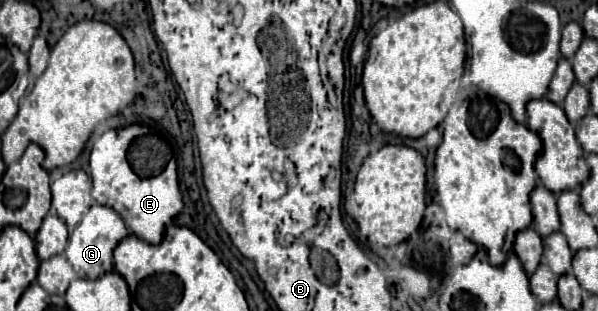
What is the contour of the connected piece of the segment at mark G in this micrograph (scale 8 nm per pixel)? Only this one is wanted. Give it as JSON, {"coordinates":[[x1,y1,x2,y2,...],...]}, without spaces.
{"coordinates":[[92,205,92,207,82,215,82,221,78,223,78,227,70,229,70,227,66,225,66,229,68,229,68,241,66,241,64,251,58,253,58,255,64,255,64,257,70,261,70,265,74,267,74,271,76,271,78,277,82,277,82,279,96,279,96,277,100,277,100,275,112,271,112,253,114,253,116,245,128,235,128,229,126,229,122,217,118,217,118,213,114,213,114,209,110,209,110,207,106,207,106,205]]}

